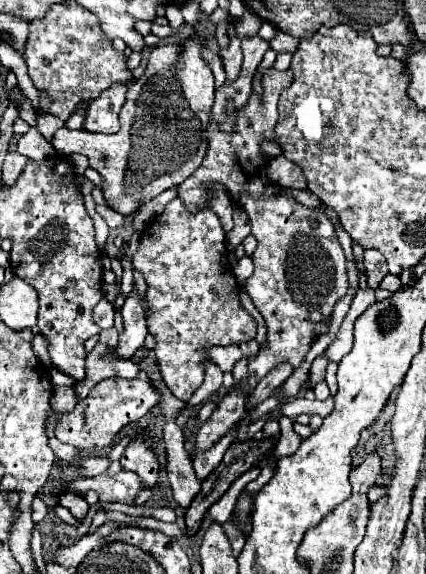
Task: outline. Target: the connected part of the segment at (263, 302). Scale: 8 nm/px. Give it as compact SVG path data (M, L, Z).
M268 69L264 71L264 99L258 99L258 95L250 95L248 105L240 109L240 117L238 117L238 125L234 133L222 133L216 123L212 121L208 125L206 137L208 137L208 151L206 157L202 161L202 165L194 171L194 175L190 175L190 179L186 179L180 187L178 187L178 197L184 199L186 207L192 209L204 209L206 205L202 203L202 199L206 199L206 187L210 187L210 183L222 183L228 191L230 197L236 201L236 205L244 207L250 219L250 227L252 233L258 241L256 251L252 253L252 261L254 261L254 273L246 283L246 291L252 297L254 305L258 307L258 311L262 313L268 333L266 333L266 345L248 361L248 377L242 383L236 383L218 403L218 407L214 409L214 413L210 415L210 419L200 427L198 435L196 435L196 449L206 449L212 447L222 435L226 435L226 431L238 423L244 415L244 401L246 401L246 387L256 387L264 375L268 375L274 367L278 367L280 363L290 363L292 367L298 367L304 359L306 353L312 349L314 341L318 339L318 333L314 331L314 323L326 323L332 315L334 305L346 295L348 291L348 277L346 277L346 259L342 253L342 247L336 239L334 227L330 223L330 219L320 211L320 209L310 209L304 207L300 203L296 203L292 197L288 197L284 191L276 189L269 181L266 183L266 177L262 174L262 164L268 164L268 157L264 157L260 153L260 141L262 137L270 137L274 139L274 123L278 121L278 97L280 91L284 87L290 85L290 71L276 71L276 69Z

